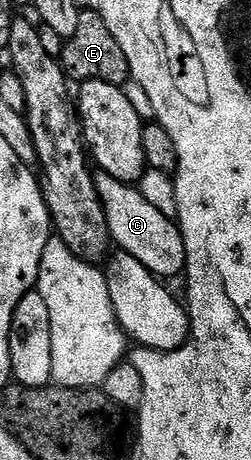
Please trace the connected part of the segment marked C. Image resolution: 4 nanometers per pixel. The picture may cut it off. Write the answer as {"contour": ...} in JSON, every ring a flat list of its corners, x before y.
{"contour":[[100,172,96,174,96,187,102,208,106,212,106,220,110,228,113,243,123,253,134,256,141,264,161,280,169,280,175,274,184,274,186,264,186,248,180,227,173,219,162,216,158,208,153,208,146,196,132,184,114,180,114,176]]}

